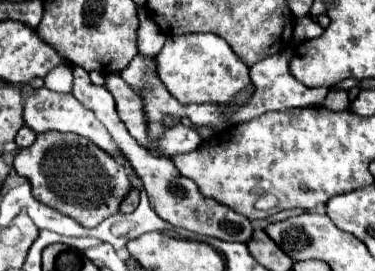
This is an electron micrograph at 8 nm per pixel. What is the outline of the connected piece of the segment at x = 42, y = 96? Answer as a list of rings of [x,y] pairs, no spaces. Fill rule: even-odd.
[[[46,87],[38,89],[34,95],[28,95],[22,91],[22,99],[24,99],[24,123],[36,131],[36,133],[42,133],[42,131],[68,131],[68,133],[76,133],[76,135],[82,135],[82,137],[88,137],[92,139],[100,149],[104,149],[106,153],[110,153],[112,157],[118,157],[120,155],[120,149],[116,147],[116,143],[112,141],[112,137],[106,133],[104,125],[96,119],[96,115],[92,111],[88,111],[72,93],[56,93],[56,91],[50,91]]]

